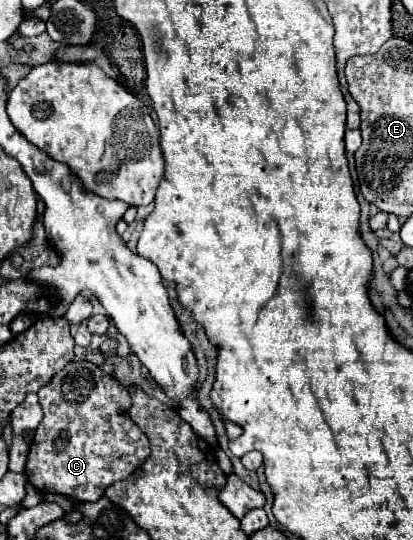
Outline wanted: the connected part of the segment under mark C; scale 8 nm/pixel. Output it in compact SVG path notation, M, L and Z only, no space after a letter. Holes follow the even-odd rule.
M92 362L66 364L42 390L38 390L38 398L40 406L44 408L44 418L32 438L24 472L28 482L34 484L36 490L44 494L72 496L78 502L96 502L104 496L104 490L112 482L126 480L150 456L150 442L146 434L142 434L142 430L132 422L128 414L132 406L128 390L114 376L106 374L104 370L100 372L100 366ZM114 386L118 392L116 398L112 398Z

